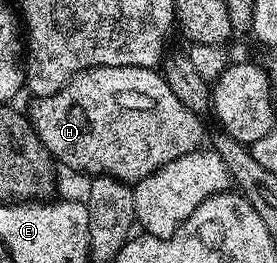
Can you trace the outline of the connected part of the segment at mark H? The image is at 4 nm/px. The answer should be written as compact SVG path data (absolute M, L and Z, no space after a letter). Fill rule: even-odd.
M98 65L83 69L53 95L40 97L34 103L36 105L29 109L29 116L43 146L60 166L68 165L86 175L116 177L119 181L137 183L153 171L165 167L165 163L186 153L196 152L204 144L202 119L191 110L194 108L185 103L184 98L173 95L158 68Z

